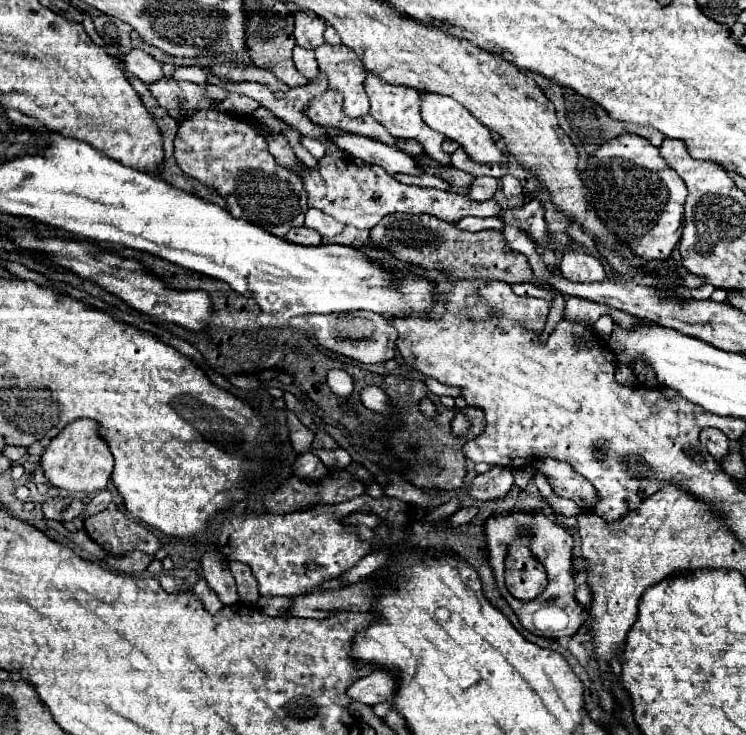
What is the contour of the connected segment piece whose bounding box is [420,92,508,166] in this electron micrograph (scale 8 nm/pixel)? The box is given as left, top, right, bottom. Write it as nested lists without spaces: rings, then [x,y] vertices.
[[[426,92],[420,94],[420,98],[422,98],[422,120],[424,120],[432,130],[436,130],[436,132],[444,134],[446,138],[458,142],[458,144],[466,150],[466,154],[468,154],[472,160],[480,162],[480,164],[488,164],[488,162],[498,162],[498,164],[502,164],[502,166],[508,164],[508,162],[506,162],[506,154],[496,148],[496,144],[494,144],[494,140],[492,140],[492,136],[490,136],[490,130],[488,130],[486,126],[482,126],[482,124],[480,124],[466,108],[462,108],[454,98],[450,98],[450,96],[438,96],[438,94],[426,94]]]

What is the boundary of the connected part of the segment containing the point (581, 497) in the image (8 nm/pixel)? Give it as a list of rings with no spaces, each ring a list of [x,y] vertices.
[[[540,458],[536,460],[534,468],[546,474],[556,496],[570,498],[578,502],[584,510],[590,510],[594,502],[598,502],[598,492],[594,492],[594,486],[586,478],[576,474],[566,462],[558,462],[554,458]]]

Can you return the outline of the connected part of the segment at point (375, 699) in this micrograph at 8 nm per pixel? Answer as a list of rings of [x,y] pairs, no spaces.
[[[374,670],[370,676],[356,680],[348,688],[348,696],[369,706],[390,702],[394,696],[394,674],[388,670]]]

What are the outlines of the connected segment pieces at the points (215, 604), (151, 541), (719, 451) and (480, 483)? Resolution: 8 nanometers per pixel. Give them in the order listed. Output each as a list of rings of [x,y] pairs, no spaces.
[[[200,578],[200,580],[198,580],[198,584],[194,586],[194,594],[202,600],[204,608],[206,608],[210,614],[214,614],[214,612],[218,612],[218,610],[222,608],[222,602],[220,602],[220,600],[218,600],[218,596],[214,594],[214,590],[210,590],[210,588],[206,586],[204,578]]]
[[[114,502],[104,512],[86,518],[84,528],[108,554],[140,550],[154,556],[160,548],[160,540],[144,524],[128,518]]]
[[[704,428],[700,432],[700,442],[708,448],[708,452],[716,458],[722,460],[728,454],[728,438],[722,430],[718,428]]]
[[[490,468],[484,474],[478,474],[468,488],[468,494],[476,500],[494,500],[510,492],[514,484],[512,472],[508,468]]]

